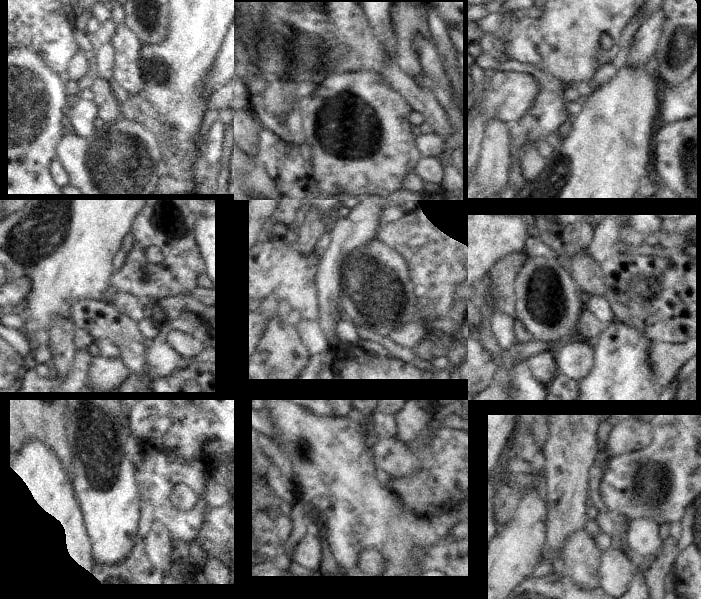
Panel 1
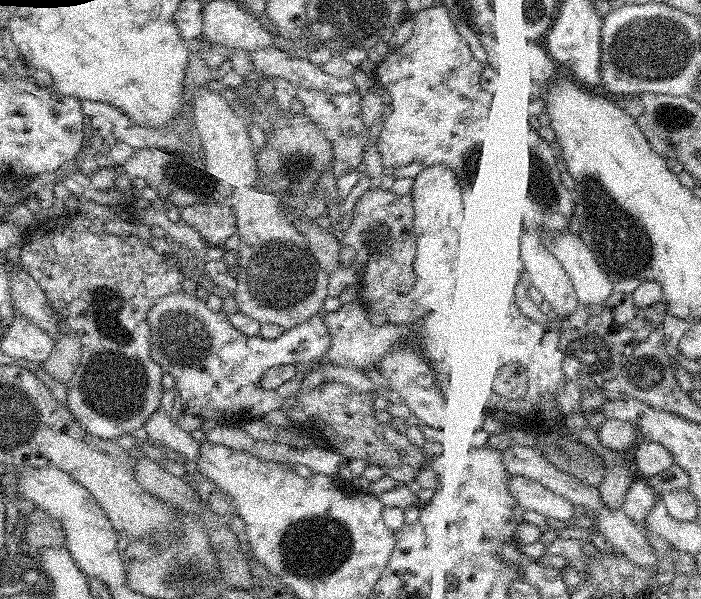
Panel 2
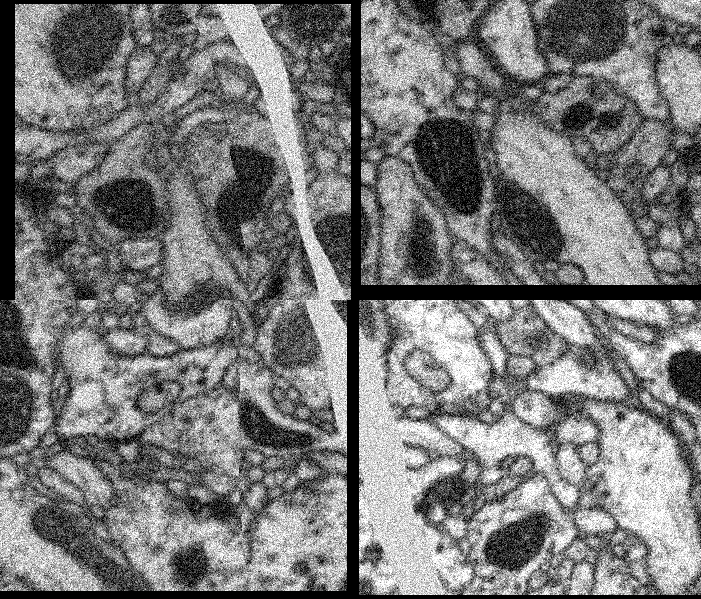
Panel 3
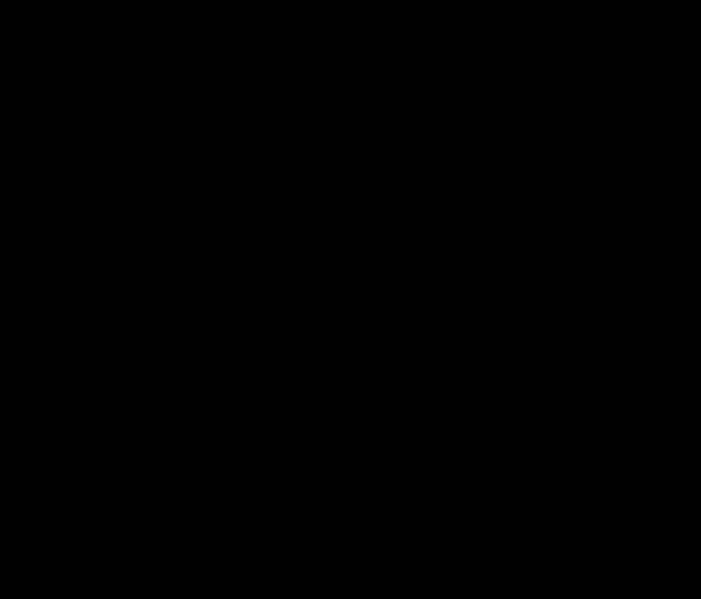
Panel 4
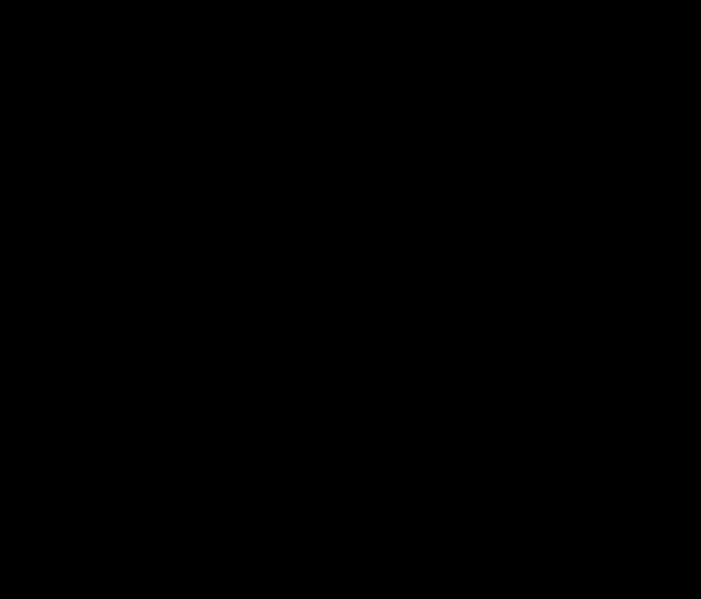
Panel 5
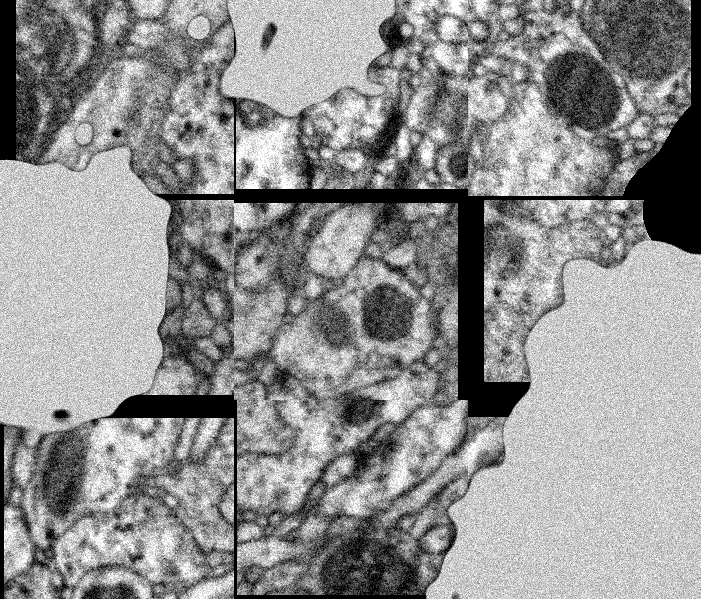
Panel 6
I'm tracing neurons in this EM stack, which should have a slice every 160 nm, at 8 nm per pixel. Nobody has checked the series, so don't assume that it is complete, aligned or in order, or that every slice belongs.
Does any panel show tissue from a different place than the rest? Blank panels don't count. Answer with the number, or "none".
none

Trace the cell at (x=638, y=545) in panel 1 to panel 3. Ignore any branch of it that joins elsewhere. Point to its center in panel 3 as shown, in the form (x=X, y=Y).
(x=99, y=492)

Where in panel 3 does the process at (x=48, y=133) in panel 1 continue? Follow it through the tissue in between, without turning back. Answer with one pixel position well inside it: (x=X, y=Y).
(x=105, y=389)

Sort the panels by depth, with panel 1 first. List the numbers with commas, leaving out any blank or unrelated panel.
1, 2, 3, 6

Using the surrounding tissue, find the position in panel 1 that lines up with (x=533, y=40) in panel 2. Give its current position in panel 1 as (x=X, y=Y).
(x=656, y=73)

